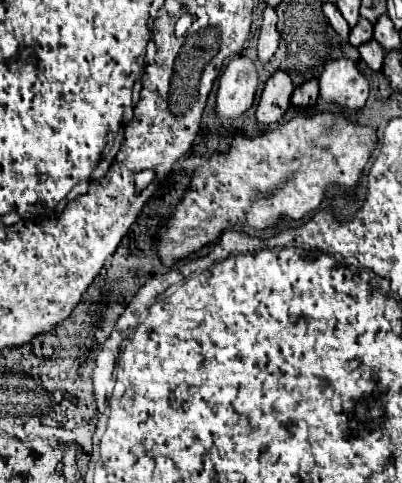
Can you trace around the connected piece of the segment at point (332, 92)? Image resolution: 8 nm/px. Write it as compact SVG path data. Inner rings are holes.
M332 59L320 75L320 97L348 107L362 107L368 97L368 79L352 59Z

